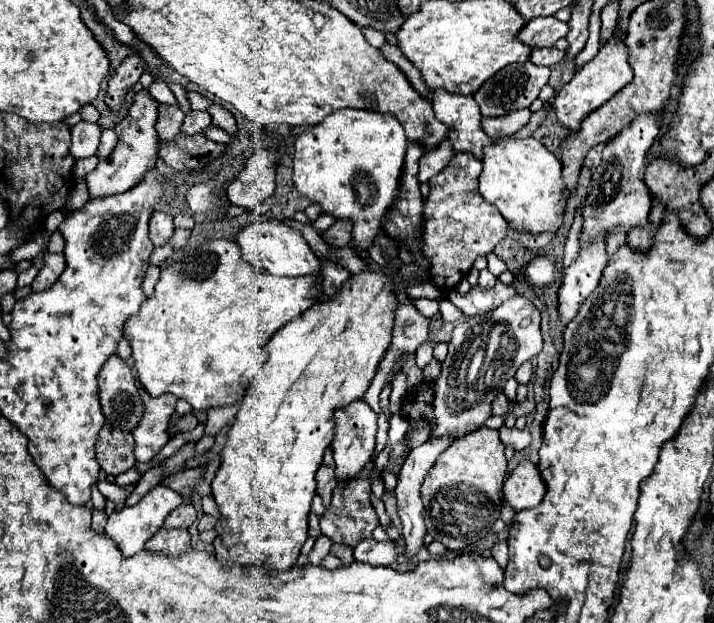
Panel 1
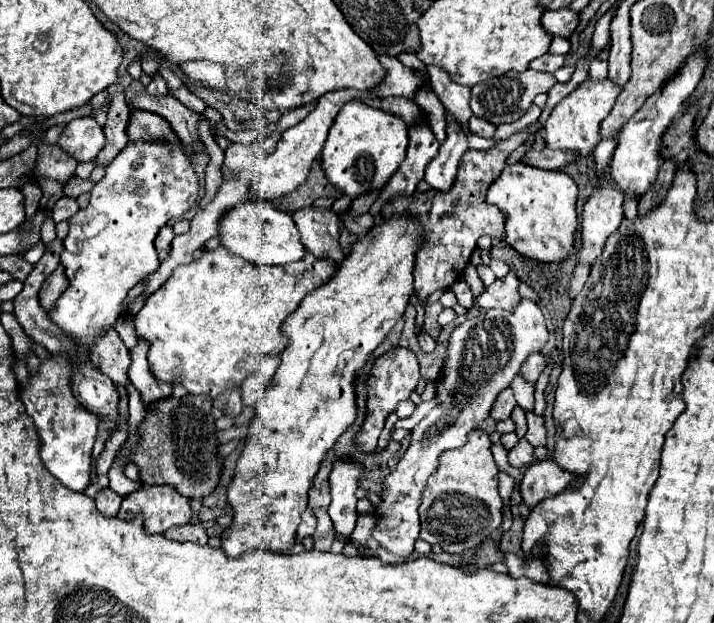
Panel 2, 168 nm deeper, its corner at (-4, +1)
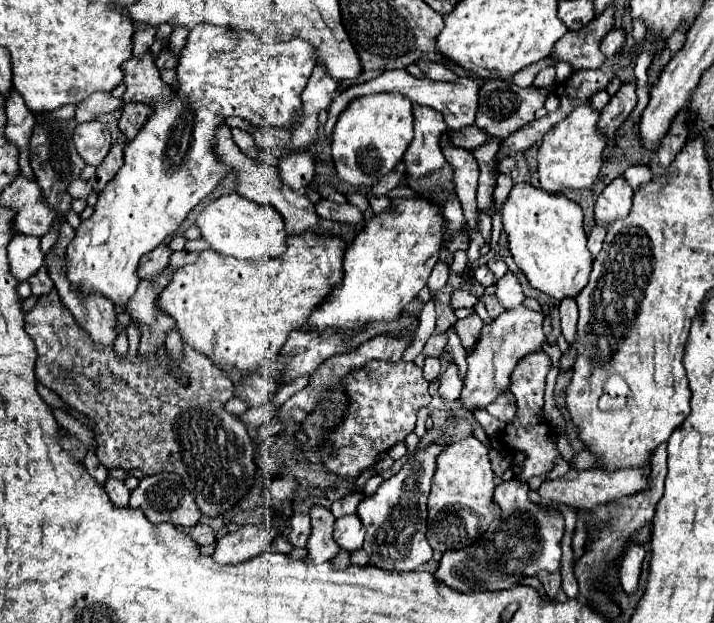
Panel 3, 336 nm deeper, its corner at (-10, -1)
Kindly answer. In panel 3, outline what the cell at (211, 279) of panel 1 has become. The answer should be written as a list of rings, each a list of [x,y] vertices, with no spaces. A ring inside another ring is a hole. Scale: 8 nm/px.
[[[316,233],[290,237],[286,241],[286,253],[282,253],[282,257],[264,257],[262,261],[236,261],[234,257],[224,257],[208,249],[200,253],[196,263],[184,265],[174,271],[170,285],[158,299],[158,305],[176,321],[176,329],[182,335],[182,341],[210,357],[214,365],[230,365],[250,375],[268,359],[278,355],[278,351],[286,343],[286,337],[294,329],[304,327],[314,309],[322,305],[332,289],[342,281],[344,249],[346,245],[340,237]]]

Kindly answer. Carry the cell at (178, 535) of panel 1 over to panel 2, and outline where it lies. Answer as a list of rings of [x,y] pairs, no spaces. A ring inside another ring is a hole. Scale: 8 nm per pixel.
[[[188,523],[188,525],[182,525],[182,527],[174,527],[174,529],[168,529],[164,533],[168,539],[172,541],[192,541],[192,543],[198,543],[198,545],[206,545],[208,541],[208,535],[206,535],[206,529],[200,525],[200,523]]]

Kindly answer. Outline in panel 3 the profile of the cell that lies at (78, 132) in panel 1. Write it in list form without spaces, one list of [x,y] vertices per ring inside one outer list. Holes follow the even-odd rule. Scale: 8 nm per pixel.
[[[100,121],[80,123],[74,131],[74,145],[84,163],[98,165],[112,147],[110,131]]]

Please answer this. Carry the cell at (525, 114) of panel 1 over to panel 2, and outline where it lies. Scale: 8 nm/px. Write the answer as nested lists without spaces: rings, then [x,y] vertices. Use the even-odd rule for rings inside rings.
[[[472,117],[468,121],[468,125],[470,125],[470,131],[476,133],[476,135],[480,135],[480,137],[492,137],[494,131],[496,131],[496,127],[492,123],[488,123],[488,121],[480,119],[480,117]]]

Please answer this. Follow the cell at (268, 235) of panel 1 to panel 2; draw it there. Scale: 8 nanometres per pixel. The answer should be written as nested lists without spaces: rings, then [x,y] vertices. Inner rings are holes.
[[[244,201],[232,207],[218,225],[222,245],[234,255],[258,265],[288,265],[304,259],[306,249],[294,219],[268,201]]]

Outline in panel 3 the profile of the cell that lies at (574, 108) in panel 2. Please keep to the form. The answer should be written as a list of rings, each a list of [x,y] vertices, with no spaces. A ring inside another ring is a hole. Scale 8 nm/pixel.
[[[590,103],[580,105],[578,109],[574,109],[564,121],[560,121],[558,125],[554,125],[554,129],[550,129],[546,133],[546,137],[542,139],[542,145],[538,149],[536,161],[538,161],[538,179],[540,179],[540,189],[546,189],[548,193],[554,195],[564,195],[570,189],[590,189],[592,183],[596,181],[600,167],[602,167],[602,149],[606,145],[606,137],[602,133],[598,133],[596,123],[598,123],[600,113],[592,109]]]

